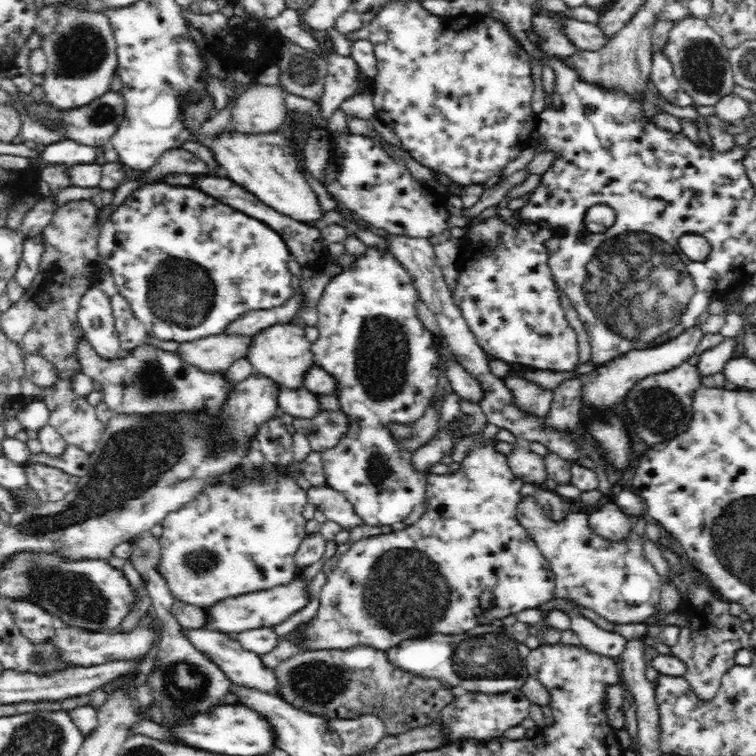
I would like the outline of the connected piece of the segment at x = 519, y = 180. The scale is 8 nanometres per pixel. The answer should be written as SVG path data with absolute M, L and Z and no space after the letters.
M516 171L512 176L504 178L500 183L492 188L484 189L478 202L474 203L469 209L464 209L463 214L472 221L483 210L489 207L497 207L498 204L507 196L510 189L522 184L528 178L528 172Z

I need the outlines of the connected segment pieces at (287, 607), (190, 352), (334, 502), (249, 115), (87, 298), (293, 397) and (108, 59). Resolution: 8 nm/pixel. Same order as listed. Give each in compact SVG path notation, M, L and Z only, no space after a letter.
M296 579L284 586L276 586L268 590L259 590L255 593L244 593L231 596L212 603L204 608L205 622L208 621L213 631L222 633L243 632L254 628L270 628L282 622L289 614L302 608L307 603L306 581Z
M237 334L208 335L180 342L174 350L186 364L208 374L223 374L237 359L245 356L251 336Z
M310 485L306 492L307 503L316 506L326 515L326 518L338 523L348 533L357 527L366 525L362 522L362 518L354 512L353 504L346 500L344 493L332 488L330 485Z
M251 84L246 92L238 96L230 126L244 133L263 133L280 128L284 124L284 117L288 115L287 93L282 85Z
M90 286L80 298L76 319L82 333L102 358L120 356L120 341L113 325L110 299L100 289Z
M275 383L276 402L279 414L291 414L293 417L310 418L320 410L318 395L304 387L292 389Z
M66 8L49 38L40 42L48 66L43 74L46 103L57 110L80 108L110 90L110 83L117 72L115 36L110 19L102 13L84 13L83 10Z

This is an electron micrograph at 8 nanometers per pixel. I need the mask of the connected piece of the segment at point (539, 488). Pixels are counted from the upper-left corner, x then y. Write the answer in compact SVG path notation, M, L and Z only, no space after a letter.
M495 439L486 442L485 445L480 444L478 447L470 448L465 454L465 458L460 463L458 470L446 475L429 473L427 478L426 508L424 514L420 516L418 522L414 522L412 526L407 526L403 531L392 531L390 534L378 534L364 537L354 542L350 549L340 555L337 565L327 576L320 591L319 605L316 614L307 620L304 626L297 630L293 635L293 645L298 650L314 651L323 649L342 649L353 648L354 646L368 646L372 649L384 651L390 646L400 644L402 640L410 638L422 638L430 636L430 634L462 634L472 632L477 626L489 624L494 619L502 619L511 614L516 614L522 610L533 608L537 610L540 606L549 603L556 598L555 578L548 561L544 558L538 543L532 538L532 533L528 531L518 520L519 504L526 497L534 498L534 502L542 509L542 511L550 518L552 522L563 521L571 512L575 511L573 503L566 498L562 498L556 491L546 489L546 486L540 483L527 483L519 479L512 472L507 463L506 457L499 453L495 447Z

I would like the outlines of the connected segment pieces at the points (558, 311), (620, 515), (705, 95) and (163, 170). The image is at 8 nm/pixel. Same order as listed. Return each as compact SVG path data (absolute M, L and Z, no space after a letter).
M498 216L468 226L470 260L462 261L456 282L451 287L455 304L475 334L478 344L496 360L512 364L526 364L536 370L552 372L574 371L580 364L578 338L566 314L560 307L560 294L549 269L544 241L552 236L550 228L542 228L538 223L522 222L519 227L500 220Z
M612 499L602 501L594 510L583 514L583 518L592 532L602 538L621 539L632 528L630 516L624 513Z
M691 15L673 22L664 53L672 61L680 86L693 98L696 106L713 105L722 95L734 92L736 82L729 61L729 48L705 20Z
M181 147L168 150L163 156L158 158L156 165L145 172L146 182L144 184L154 184L162 182L167 175L184 174L190 176L205 175L209 172L206 162L200 161L194 154Z

